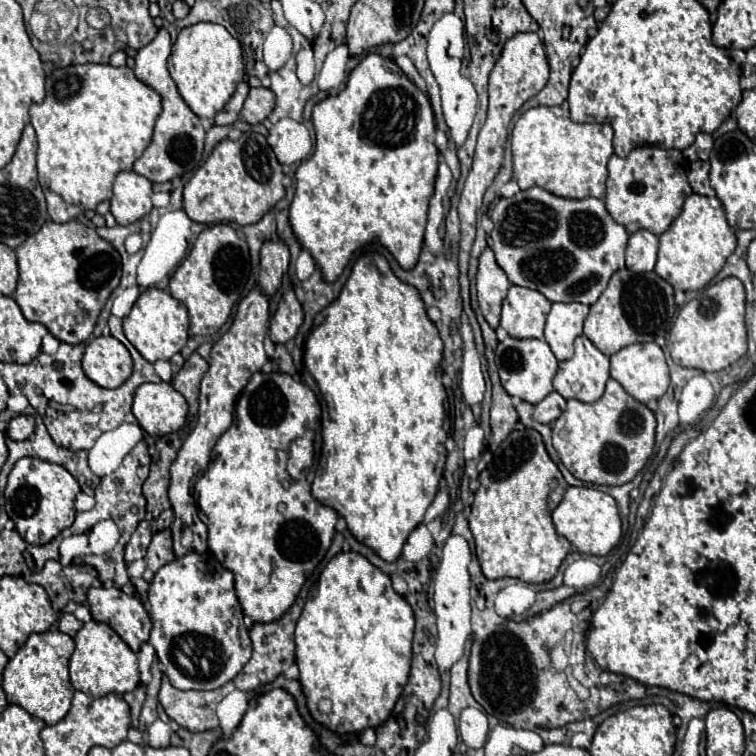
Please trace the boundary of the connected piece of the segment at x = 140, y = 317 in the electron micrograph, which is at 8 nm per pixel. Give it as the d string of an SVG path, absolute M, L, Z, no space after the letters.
M154 287L142 291L142 295L134 303L132 311L124 317L124 335L126 335L126 339L150 363L154 363L158 359L168 361L172 355L180 353L180 349L188 341L188 329L190 329L188 309L180 301L176 301L170 293L154 289Z

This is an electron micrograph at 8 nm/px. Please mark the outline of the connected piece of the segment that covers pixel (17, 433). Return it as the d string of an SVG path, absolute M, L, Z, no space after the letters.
M18 415L18 417L10 419L6 433L10 439L22 441L22 439L28 439L32 435L32 431L34 431L34 419L28 415Z

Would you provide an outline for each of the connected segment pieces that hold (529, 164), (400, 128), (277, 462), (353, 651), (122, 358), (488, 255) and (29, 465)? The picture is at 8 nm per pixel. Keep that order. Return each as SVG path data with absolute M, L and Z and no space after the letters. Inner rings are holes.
M567 101L560 106L528 109L512 129L514 181L520 189L536 185L558 197L604 197L606 163L612 153L612 127L604 123L574 123Z
M368 53L356 65L356 69L350 73L346 87L336 97L326 97L324 101L320 101L314 107L312 123L314 123L314 131L316 131L316 149L314 149L314 155L308 161L302 161L298 171L296 171L296 193L294 193L294 199L290 205L290 225L292 225L300 245L312 253L312 257L320 265L322 277L326 281L334 281L344 271L344 267L348 265L352 253L356 249L360 249L362 245L366 245L368 241L380 241L396 257L396 261L402 265L402 269L412 269L412 265L416 265L420 249L422 249L424 227L426 227L426 211L428 211L428 201L430 201L432 191L434 191L434 177L436 177L436 169L438 169L438 147L434 143L436 125L434 125L434 111L432 111L432 105L428 101L428 95L422 93L416 87L416 83L392 59L382 57L378 53Z
M254 373L236 403L236 419L218 439L208 471L196 481L199 515L208 527L209 551L234 573L238 601L256 623L280 619L296 601L310 571L324 559L338 513L310 493L308 473L314 465L314 441L320 427L320 403L314 391L286 373Z
M342 551L334 559L330 559L328 565L324 567L324 571L320 573L315 587L317 591L309 592L304 609L302 609L302 615L300 615L298 623L296 623L296 663L300 667L300 679L298 681L302 683L302 689L304 689L304 695L306 695L306 701L308 701L308 709L310 709L310 713L312 713L312 717L316 721L320 721L322 725L326 725L328 729L332 729L336 733L360 733L360 731L364 731L368 727L378 727L388 719L394 703L398 701L398 697L400 697L400 693L402 693L402 689L404 689L404 685L408 681L410 659L412 659L412 633L414 633L412 607L402 595L398 595L392 589L390 575L386 575L376 565L372 565L364 555L354 553L354 551ZM320 699L330 699L332 701L332 711L330 713L320 713L318 711Z
M98 337L86 345L82 369L96 385L120 387L132 373L132 357L116 337Z
M486 247L478 263L476 291L478 291L480 311L492 329L496 329L500 323L500 307L508 289L510 289L510 281L506 273L496 265L492 249Z
M22 457L12 467L6 485L6 513L14 521L16 531L30 545L44 545L60 535L74 523L76 509L74 499L80 493L80 485L62 465L40 461L34 457Z

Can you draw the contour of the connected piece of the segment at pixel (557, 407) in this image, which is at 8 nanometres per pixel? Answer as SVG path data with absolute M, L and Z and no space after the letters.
M552 391L546 399L542 399L538 405L534 405L534 419L538 423L552 425L562 415L564 409L566 409L566 399L560 393Z

